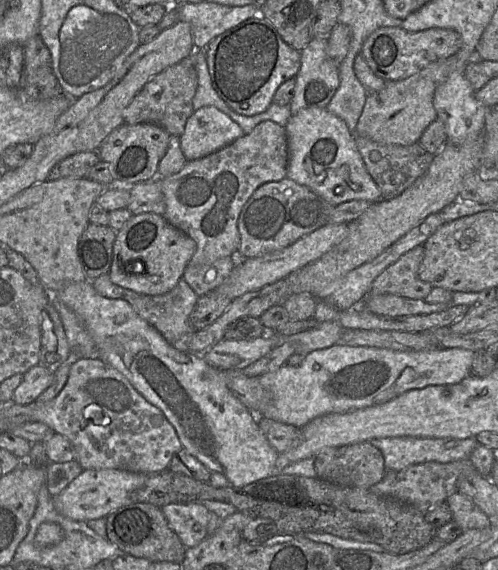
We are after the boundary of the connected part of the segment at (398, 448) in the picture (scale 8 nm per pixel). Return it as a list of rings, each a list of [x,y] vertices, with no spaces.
[[[387,437],[370,442],[384,457],[386,471],[401,471],[425,462],[450,463],[469,459],[479,444],[474,438]]]

